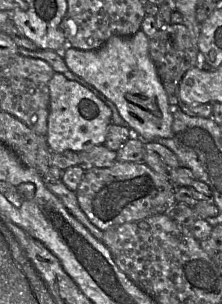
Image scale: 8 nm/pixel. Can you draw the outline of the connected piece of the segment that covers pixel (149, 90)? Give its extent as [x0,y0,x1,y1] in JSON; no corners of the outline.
[62,30,173,142]

